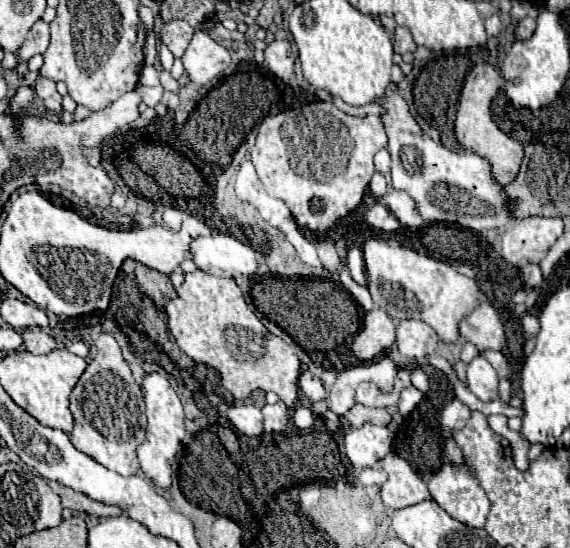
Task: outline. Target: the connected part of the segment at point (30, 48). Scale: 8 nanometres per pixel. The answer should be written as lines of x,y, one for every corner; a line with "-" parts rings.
39,19
27,33
27,39
21,45
21,49
17,51
17,59
29,61
33,55
43,53
47,49
47,45
49,45
49,25
43,19

